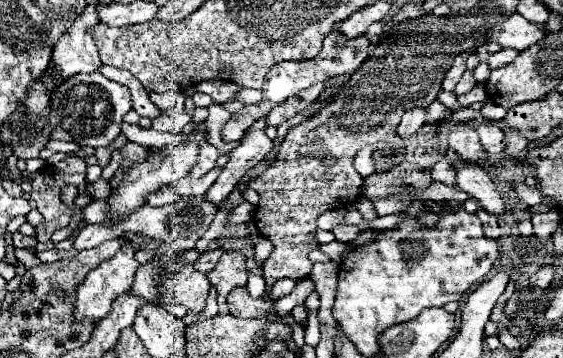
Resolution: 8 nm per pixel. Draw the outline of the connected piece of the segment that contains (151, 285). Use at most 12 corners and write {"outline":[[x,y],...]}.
{"outline":[[154,256],[136,270],[132,294],[156,304],[206,306],[206,274],[184,266],[170,280],[176,258]]}

